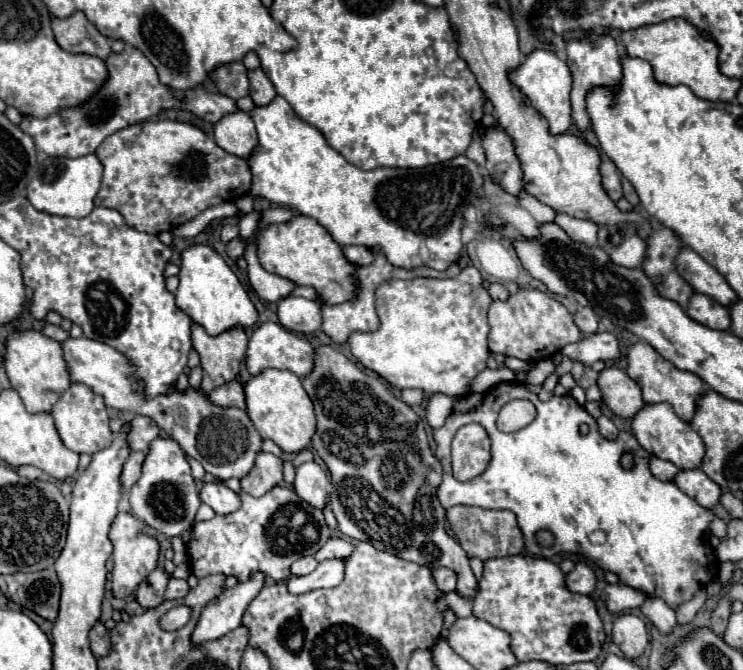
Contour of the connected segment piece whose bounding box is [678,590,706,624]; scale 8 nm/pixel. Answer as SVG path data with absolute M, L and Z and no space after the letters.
M700 590L700 594L696 594L696 598L686 602L684 606L680 606L680 610L678 610L678 624L690 624L694 620L696 612L704 606L704 602L706 602L706 592Z

